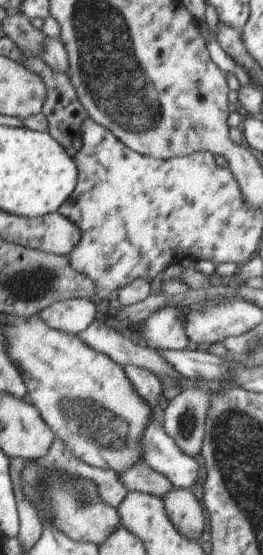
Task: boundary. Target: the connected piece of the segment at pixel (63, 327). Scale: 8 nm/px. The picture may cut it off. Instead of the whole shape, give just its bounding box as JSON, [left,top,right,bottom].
[37,298,95,335]

